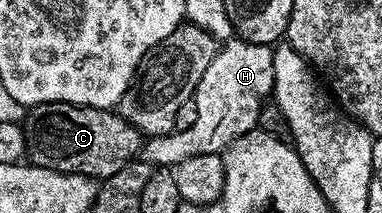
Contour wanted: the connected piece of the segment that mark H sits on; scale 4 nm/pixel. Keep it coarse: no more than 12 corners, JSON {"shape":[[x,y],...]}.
{"shape":[[225,42],[194,92],[196,123],[149,138],[173,167],[258,129],[274,49]]}

